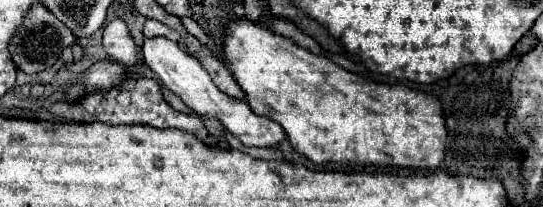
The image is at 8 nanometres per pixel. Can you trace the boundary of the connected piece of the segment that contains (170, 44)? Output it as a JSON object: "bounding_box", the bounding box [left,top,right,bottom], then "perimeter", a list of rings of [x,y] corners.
{"bounding_box":[141,37,285,147],"perimeter":[[[165,37],[145,39],[141,43],[141,53],[143,53],[145,65],[165,83],[165,87],[173,95],[177,95],[193,113],[219,119],[223,123],[223,127],[233,137],[237,137],[243,145],[247,145],[247,147],[275,147],[277,143],[281,143],[285,139],[285,131],[275,121],[253,113],[245,99],[233,99],[229,95],[217,91],[217,85],[211,81],[211,77],[201,67],[201,63],[193,55],[185,53],[175,41],[169,41]]]}

